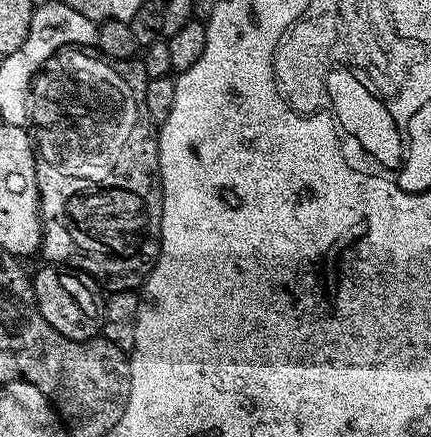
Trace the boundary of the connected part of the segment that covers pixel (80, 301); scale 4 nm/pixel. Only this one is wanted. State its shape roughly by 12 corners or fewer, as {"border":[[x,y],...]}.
{"border":[[46,264],[32,281],[56,332],[99,337],[106,314],[93,276]]}

